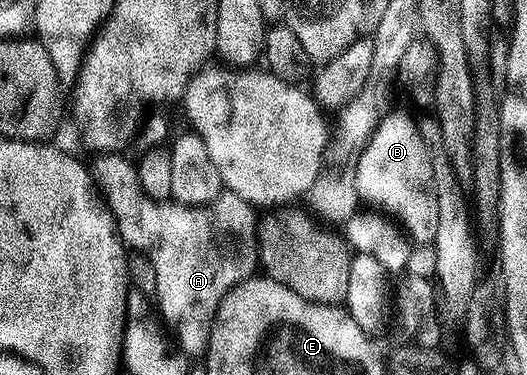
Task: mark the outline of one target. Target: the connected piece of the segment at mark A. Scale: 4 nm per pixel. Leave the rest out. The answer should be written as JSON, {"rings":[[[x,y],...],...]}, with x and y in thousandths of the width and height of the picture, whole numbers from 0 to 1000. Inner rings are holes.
{"rings":[[[188,413],[178,427],[178,491],[214,573],[235,656],[273,675],[290,701],[298,731],[290,792],[304,848],[357,955],[383,955],[427,787],[471,747],[493,704],[486,549],[429,509],[393,547],[294,536],[275,520],[262,448],[233,413]]]}

